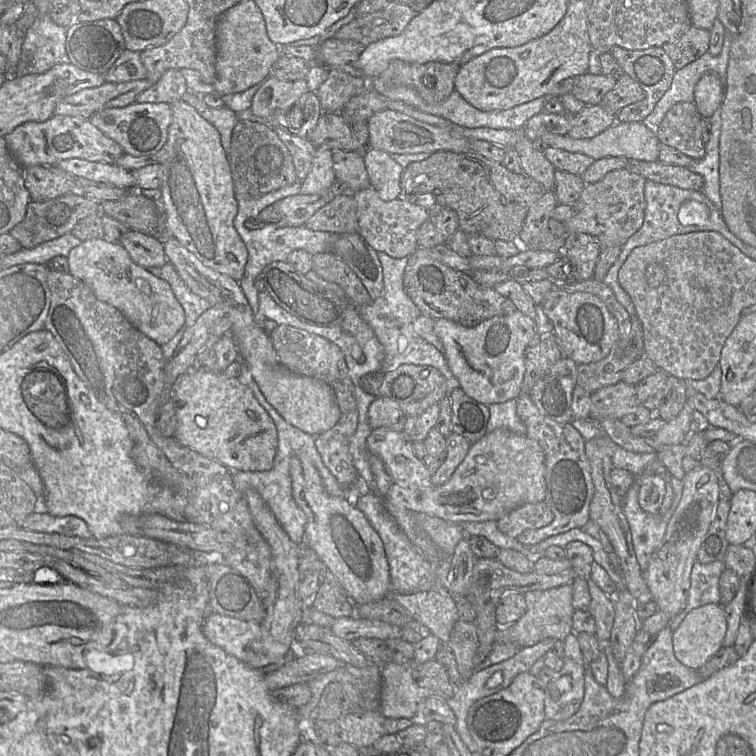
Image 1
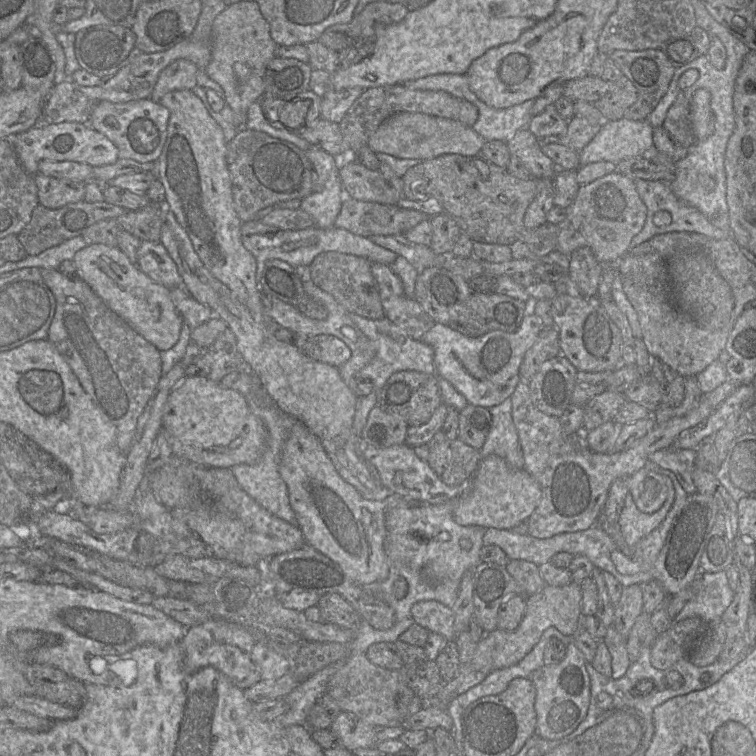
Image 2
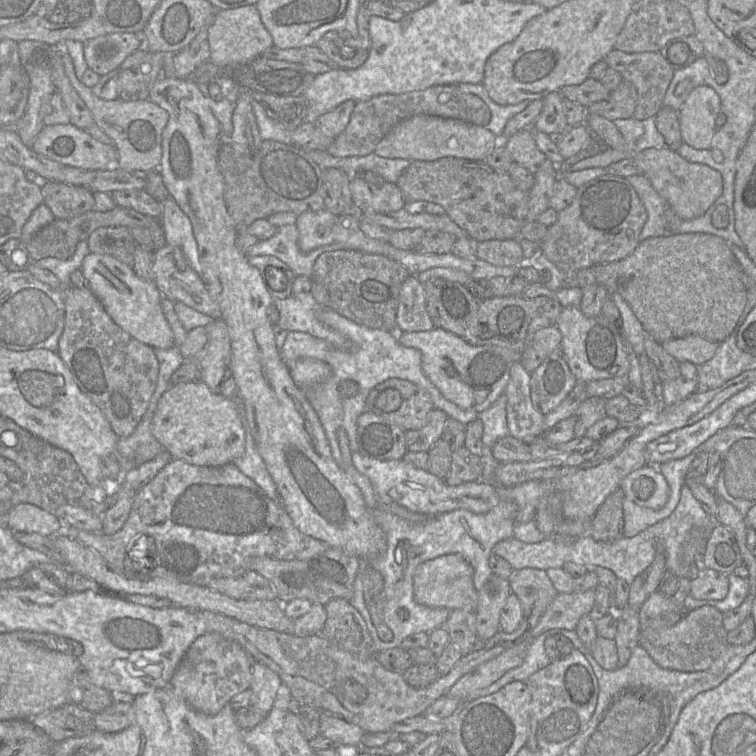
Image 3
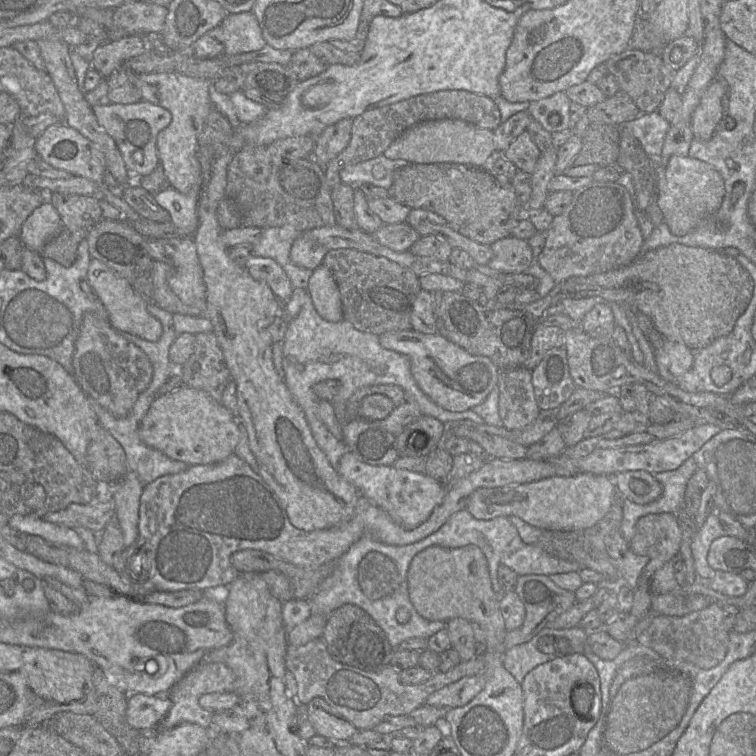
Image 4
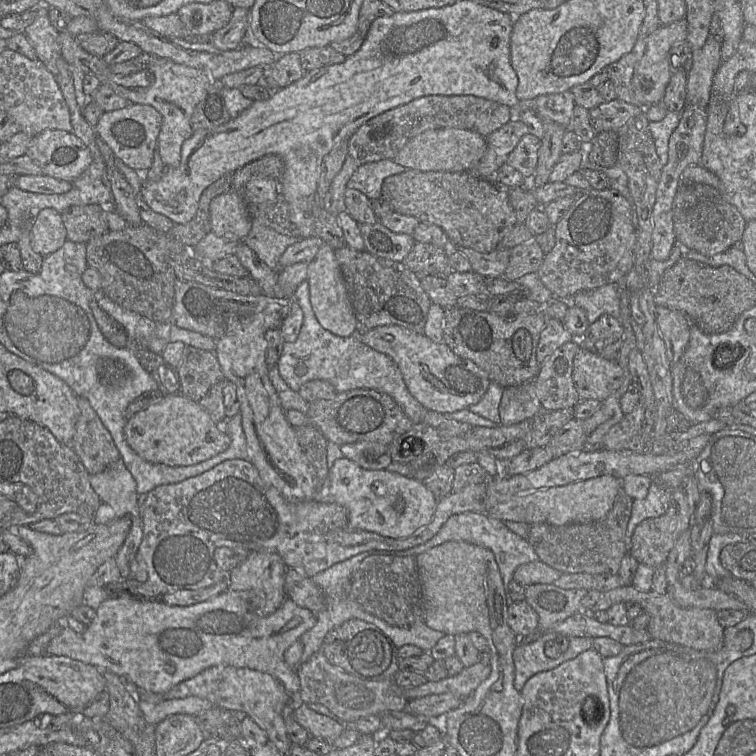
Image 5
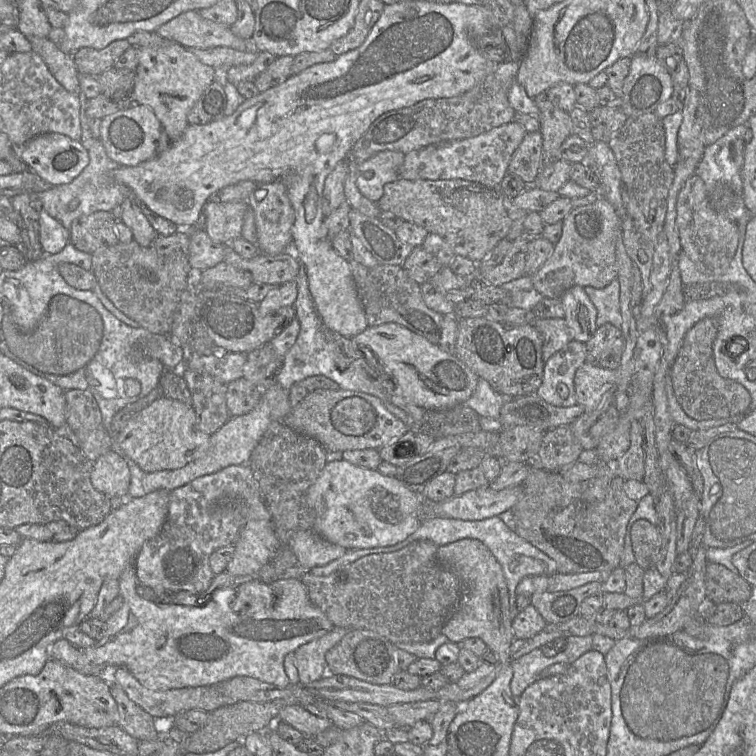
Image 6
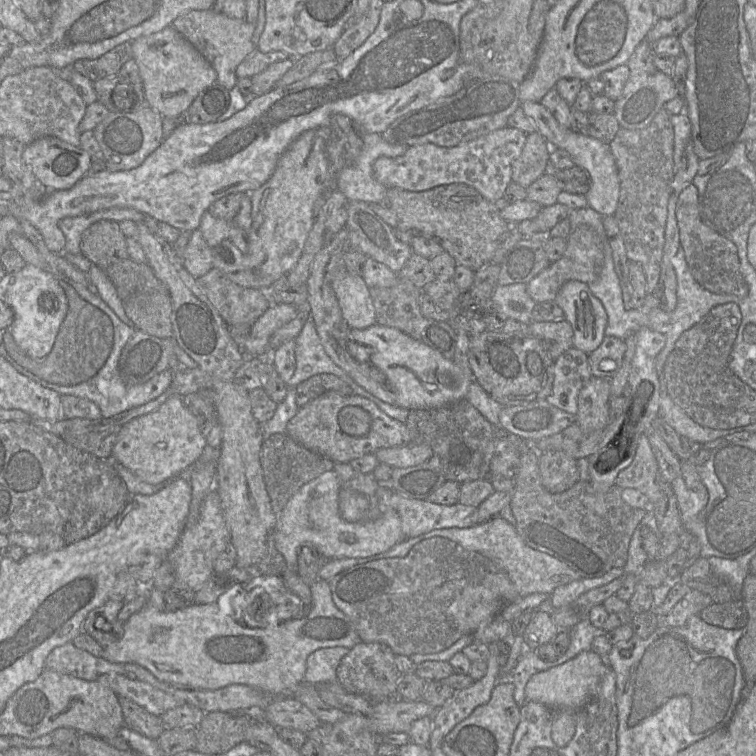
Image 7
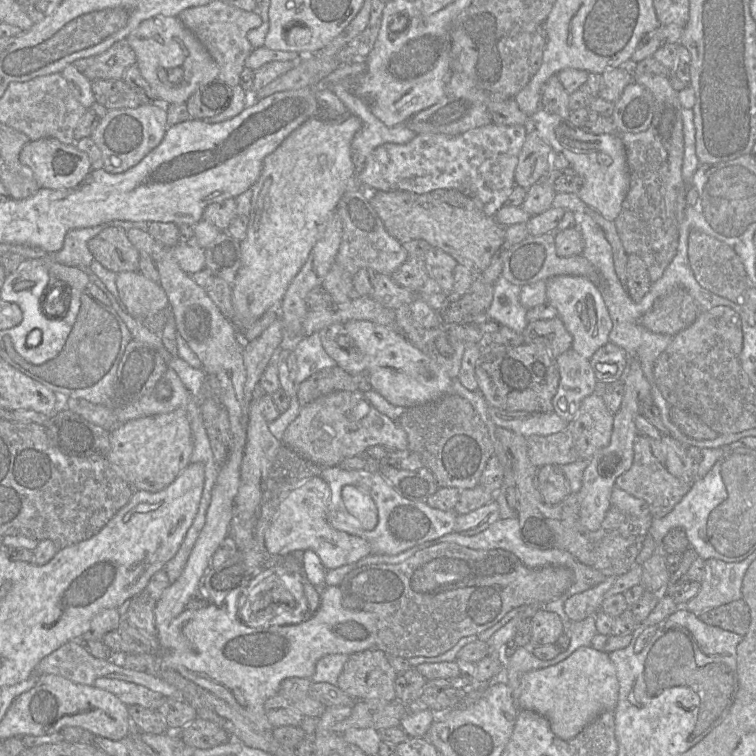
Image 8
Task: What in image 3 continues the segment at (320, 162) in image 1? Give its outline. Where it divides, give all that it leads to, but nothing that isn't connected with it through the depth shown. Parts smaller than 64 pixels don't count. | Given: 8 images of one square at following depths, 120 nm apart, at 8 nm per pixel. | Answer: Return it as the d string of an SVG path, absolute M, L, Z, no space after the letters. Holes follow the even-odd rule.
M327 209L299 214L295 225L299 230L300 250L307 253L318 247L334 243L332 229L337 218L337 215Z

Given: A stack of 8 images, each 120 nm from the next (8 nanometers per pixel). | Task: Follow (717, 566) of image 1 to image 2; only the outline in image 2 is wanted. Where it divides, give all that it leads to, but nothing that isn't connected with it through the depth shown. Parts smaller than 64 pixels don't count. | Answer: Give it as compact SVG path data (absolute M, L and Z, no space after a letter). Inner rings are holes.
M726 571L700 574L701 589L676 616L674 621L699 617L710 623L721 620L723 613L732 603L735 592L730 588Z

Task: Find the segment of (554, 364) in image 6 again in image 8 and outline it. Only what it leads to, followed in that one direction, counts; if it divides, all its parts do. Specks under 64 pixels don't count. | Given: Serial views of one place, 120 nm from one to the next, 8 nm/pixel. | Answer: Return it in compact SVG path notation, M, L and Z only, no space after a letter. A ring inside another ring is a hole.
M573 348L556 357L556 362L560 372L560 381L552 399L552 405L556 414L567 422L572 422L583 399L594 393L597 379L590 361ZM562 397L565 397L569 404L567 411L558 407L558 401Z

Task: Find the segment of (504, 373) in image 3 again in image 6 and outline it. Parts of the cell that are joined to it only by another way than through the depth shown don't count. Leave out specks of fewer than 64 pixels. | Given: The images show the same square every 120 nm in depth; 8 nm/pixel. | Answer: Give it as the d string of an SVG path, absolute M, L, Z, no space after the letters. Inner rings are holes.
M397 323L368 327L351 341L371 350L393 376L402 396L425 410L451 409L462 405L476 389L479 377L462 361Z

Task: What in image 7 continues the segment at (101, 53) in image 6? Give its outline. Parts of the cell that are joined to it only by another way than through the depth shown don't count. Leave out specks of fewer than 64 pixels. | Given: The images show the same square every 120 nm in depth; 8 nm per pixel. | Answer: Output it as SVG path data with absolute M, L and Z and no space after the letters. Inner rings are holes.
M124 42L97 59L77 60L73 64L73 69L95 82L101 78L118 74L122 65L132 58L132 43Z

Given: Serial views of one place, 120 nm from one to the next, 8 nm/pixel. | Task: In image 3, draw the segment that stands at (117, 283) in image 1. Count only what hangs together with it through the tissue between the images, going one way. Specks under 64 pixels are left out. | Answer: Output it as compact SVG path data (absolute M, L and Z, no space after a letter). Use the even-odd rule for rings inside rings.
M90 252L80 270L107 314L124 331L152 348L168 349L174 344L173 331L161 306L163 295L154 282L140 278L133 268L105 254Z

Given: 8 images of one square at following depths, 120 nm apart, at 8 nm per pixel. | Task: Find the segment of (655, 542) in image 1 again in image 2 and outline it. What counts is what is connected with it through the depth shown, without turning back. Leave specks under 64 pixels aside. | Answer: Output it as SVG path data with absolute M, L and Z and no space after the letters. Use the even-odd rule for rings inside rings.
M665 476L665 479L668 490L667 499L655 513L647 514L640 511L634 503L632 494L630 492L627 493L619 517L619 525L630 548L634 548L640 540L655 530L671 510L675 500L675 488L668 476Z

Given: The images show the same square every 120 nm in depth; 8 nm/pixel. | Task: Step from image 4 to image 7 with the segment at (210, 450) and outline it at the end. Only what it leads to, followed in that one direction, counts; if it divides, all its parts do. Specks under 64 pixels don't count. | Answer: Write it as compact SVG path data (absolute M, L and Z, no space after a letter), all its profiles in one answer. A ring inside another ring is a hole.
M174 395L151 413L124 424L112 449L112 460L149 484L161 484L179 476L203 453L208 443L197 418L185 407L182 397Z

